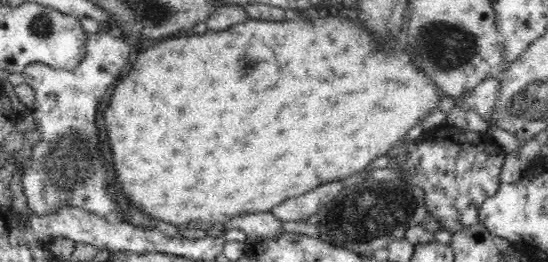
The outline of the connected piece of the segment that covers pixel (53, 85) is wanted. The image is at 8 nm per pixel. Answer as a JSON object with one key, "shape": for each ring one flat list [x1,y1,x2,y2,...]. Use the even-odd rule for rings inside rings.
{"shape":[[107,30,87,36,86,55,73,70,52,69,36,63,26,66,23,72,25,84,32,87,36,101,29,112,37,123,36,134,42,138,33,146,31,157,23,161,23,189,27,205,32,212,45,215,60,207,72,206,90,211,100,217,116,217,116,200,107,194,108,182,112,182,112,152,104,146,104,130,96,126,98,104,110,87,117,84,122,68,128,64,130,46,124,38,108,34]]}

